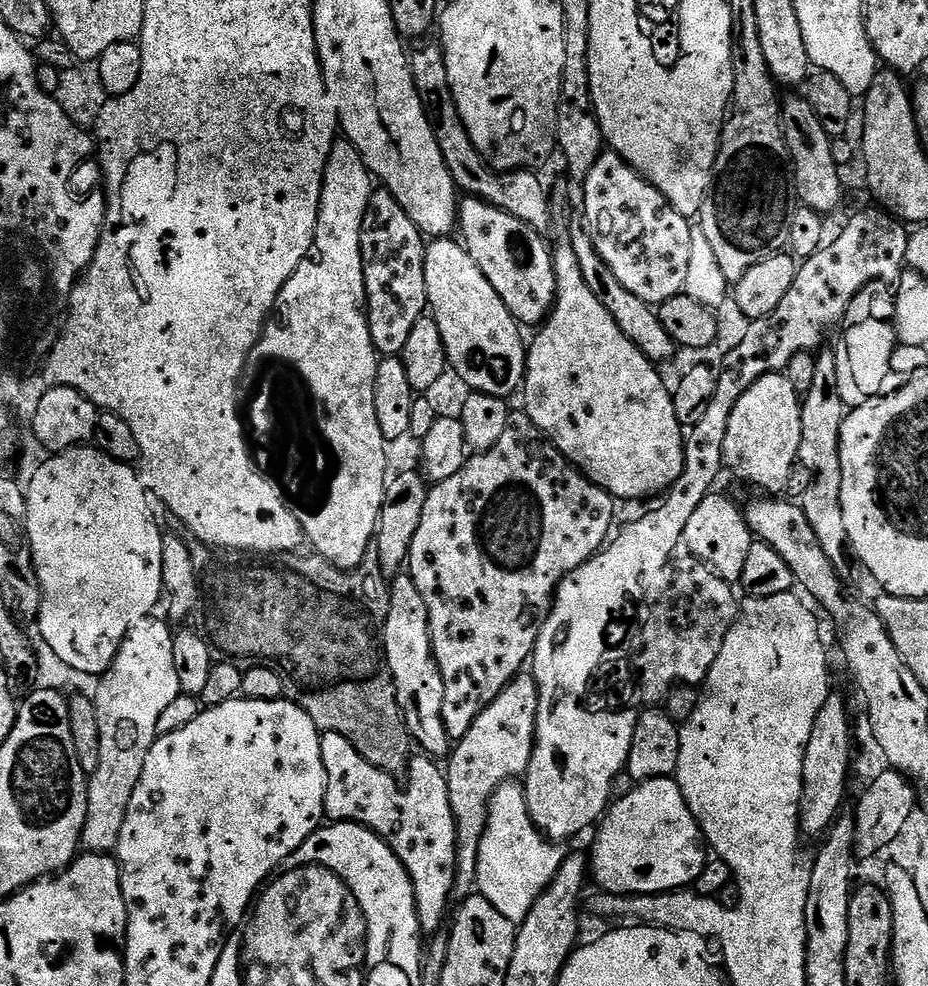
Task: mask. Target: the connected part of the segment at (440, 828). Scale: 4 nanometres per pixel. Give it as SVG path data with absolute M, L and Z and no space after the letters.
M336 742L340 744L321 743L322 750L322 766L326 770L326 794L324 795L324 815L332 822L347 822L349 824L361 824L362 827L368 828L371 832L376 832L385 840L396 852L396 857L402 862L402 866L410 874L412 885L414 886L414 894L416 895L416 909L418 910L418 918L420 919L420 930L424 934L436 934L441 931L440 928L444 924L444 915L448 912L448 904L452 900L452 887L456 881L456 819L454 818L454 810L450 806L450 790L448 789L448 777L445 769L440 768L435 759L429 758L424 754L413 755L406 773L408 779L408 789L403 792L396 785L397 777L390 772L384 772L378 766L374 766L370 762L366 762L366 758L362 758L362 754L358 754L358 750L354 750L354 746L347 742Z

